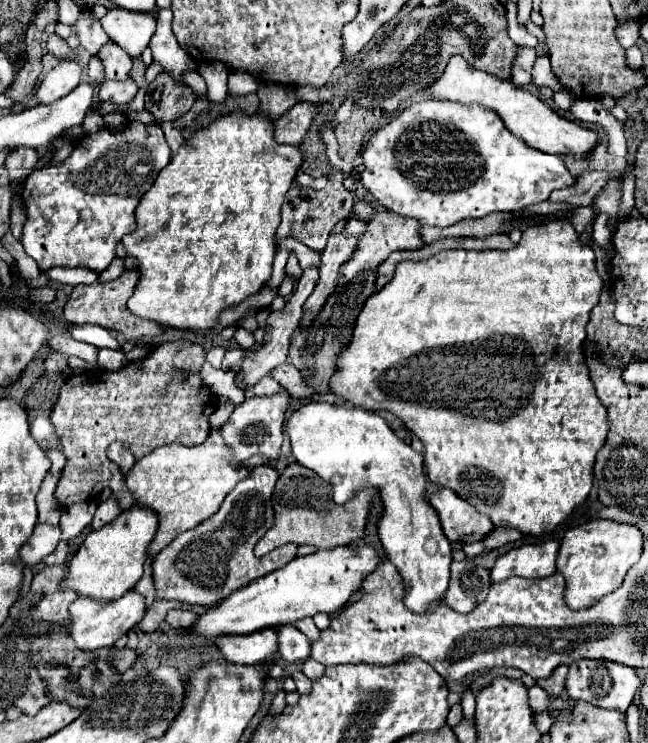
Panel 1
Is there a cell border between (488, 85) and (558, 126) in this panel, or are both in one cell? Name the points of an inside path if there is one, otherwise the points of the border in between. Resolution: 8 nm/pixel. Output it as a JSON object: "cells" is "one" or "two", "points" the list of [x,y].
{"cells":"one","points":[[488,87]]}

